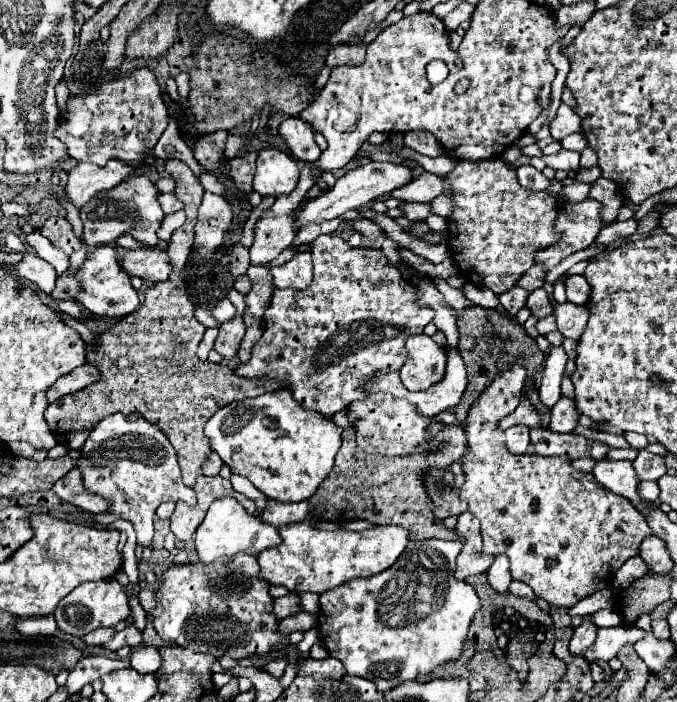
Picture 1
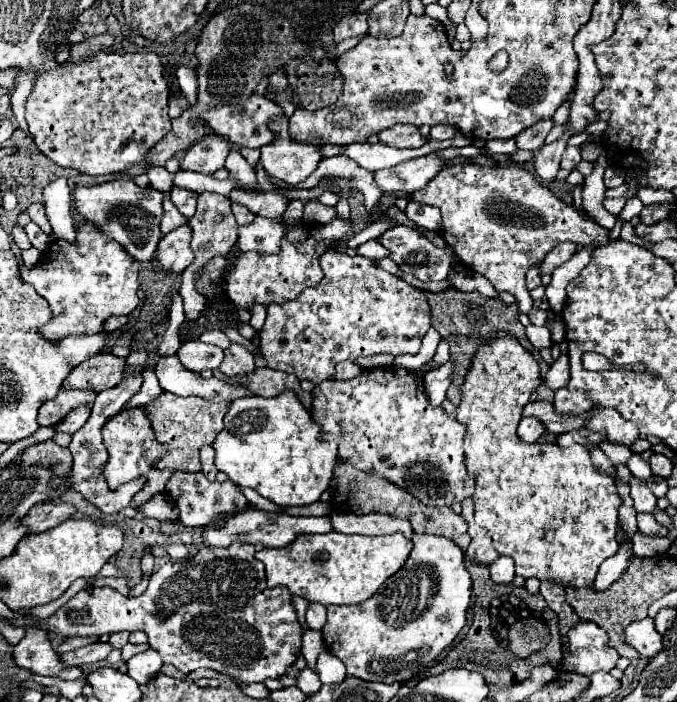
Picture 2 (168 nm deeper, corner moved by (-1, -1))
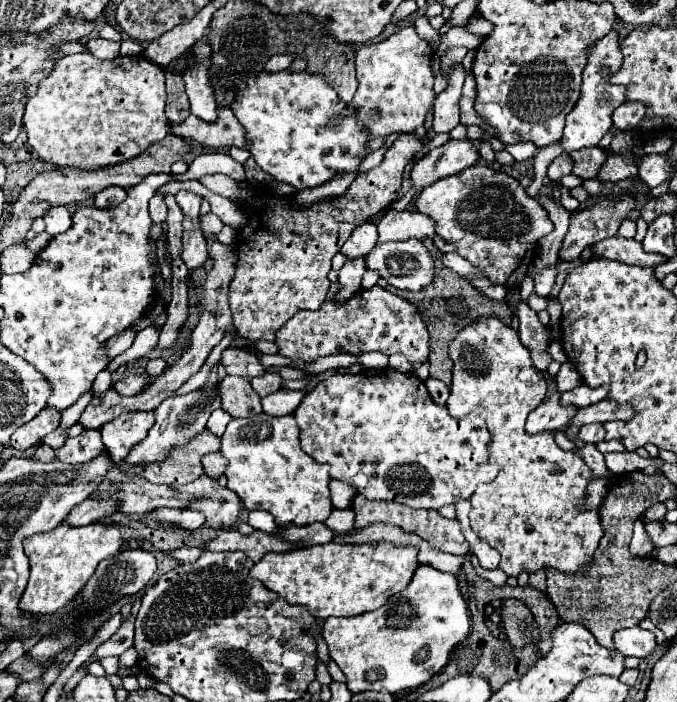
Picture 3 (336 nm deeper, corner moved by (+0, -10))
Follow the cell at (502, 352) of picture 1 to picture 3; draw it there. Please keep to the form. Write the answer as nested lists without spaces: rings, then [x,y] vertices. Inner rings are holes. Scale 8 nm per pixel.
[[[450,268],[438,270],[432,286],[426,286],[420,292],[404,292],[404,290],[396,290],[396,288],[388,288],[388,290],[392,290],[394,294],[406,298],[408,302],[412,302],[420,308],[420,314],[428,326],[428,332],[430,332],[430,346],[432,346],[432,352],[428,358],[430,360],[430,376],[442,380],[446,386],[450,386],[452,368],[454,368],[454,362],[448,354],[448,344],[456,338],[456,334],[460,330],[478,322],[480,318],[488,318],[488,316],[496,316],[498,320],[502,320],[508,326],[512,322],[512,312],[508,310],[506,304],[486,298],[484,294],[480,294],[474,286],[470,286],[466,280],[462,280],[462,276],[458,276]]]

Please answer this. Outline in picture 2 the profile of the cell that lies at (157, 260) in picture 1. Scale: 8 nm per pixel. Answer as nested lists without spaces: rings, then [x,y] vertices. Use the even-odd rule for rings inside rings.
[[[189,223],[181,225],[181,229],[173,229],[173,233],[163,235],[157,247],[157,263],[165,273],[183,273],[187,265],[193,263],[193,249],[189,247],[189,241]]]

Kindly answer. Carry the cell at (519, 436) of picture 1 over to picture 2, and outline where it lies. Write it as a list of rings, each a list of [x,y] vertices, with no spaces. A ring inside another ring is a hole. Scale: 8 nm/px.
[[[523,417],[521,423],[519,423],[519,429],[517,429],[519,437],[527,443],[535,443],[539,441],[539,437],[545,433],[545,427],[541,425],[541,421],[537,421],[535,417]]]

